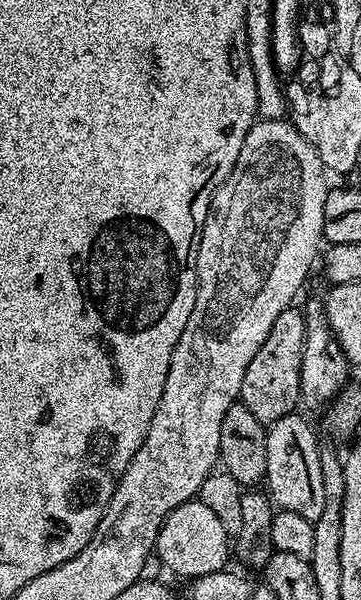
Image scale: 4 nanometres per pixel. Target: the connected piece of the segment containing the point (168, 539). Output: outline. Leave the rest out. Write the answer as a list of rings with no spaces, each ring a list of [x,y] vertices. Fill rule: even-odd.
[[[192,499],[169,511],[155,540],[154,556],[161,559],[168,574],[171,572],[179,577],[194,579],[224,572],[228,568],[227,553],[229,557],[232,549],[232,542],[221,519],[217,519],[215,512],[205,507],[203,501]]]

